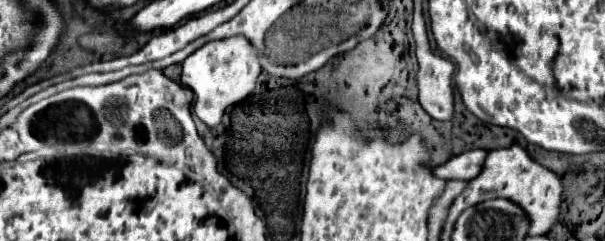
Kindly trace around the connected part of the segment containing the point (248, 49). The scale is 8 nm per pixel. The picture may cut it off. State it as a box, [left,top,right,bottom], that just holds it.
[182,34,262,128]

